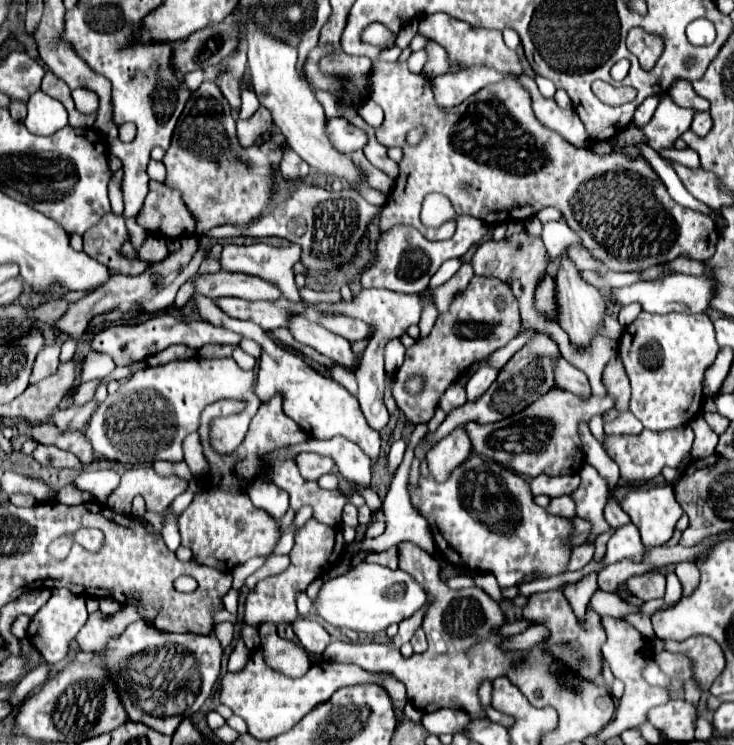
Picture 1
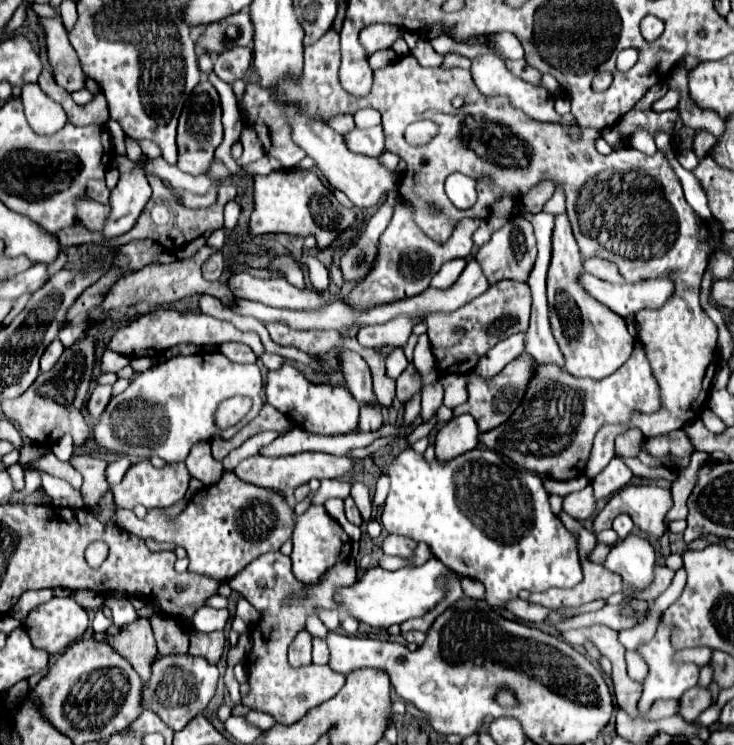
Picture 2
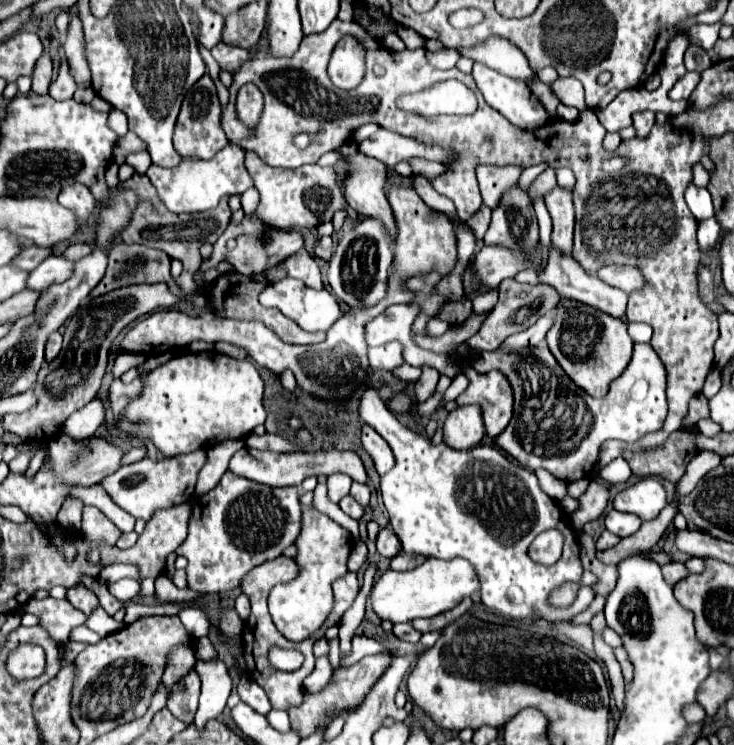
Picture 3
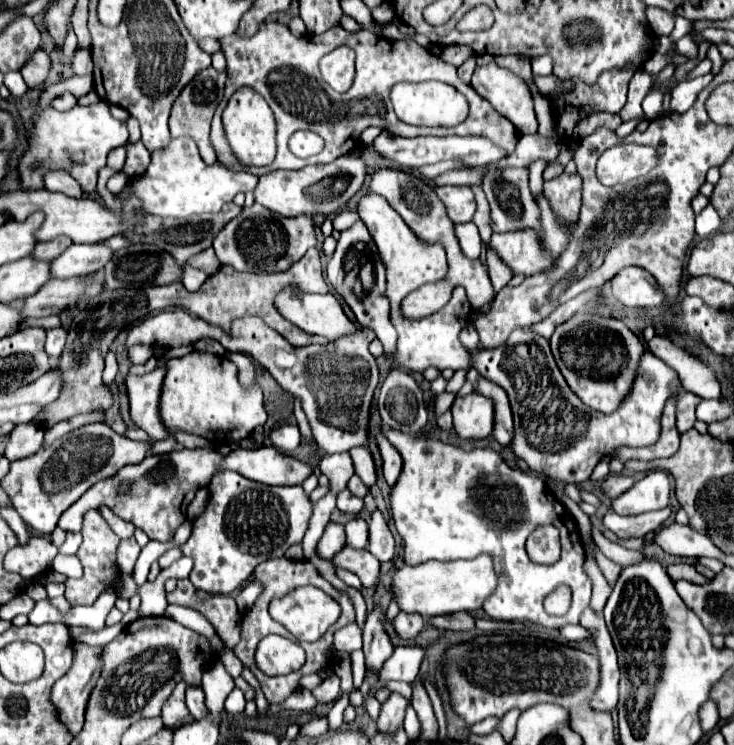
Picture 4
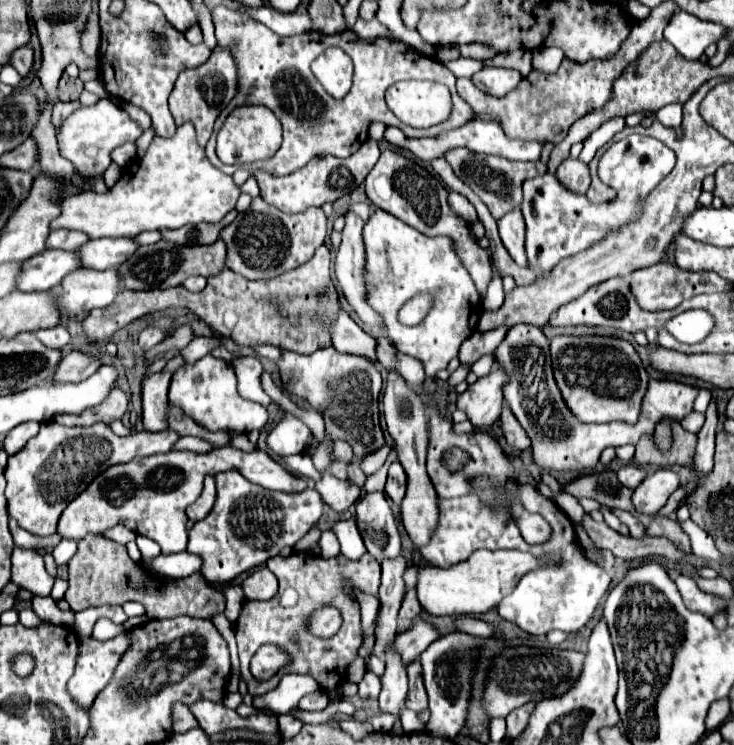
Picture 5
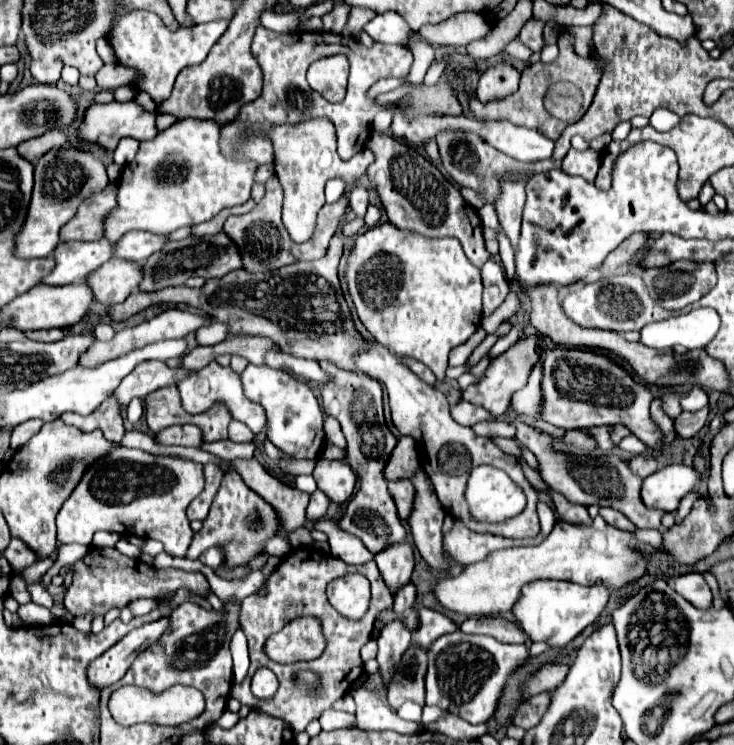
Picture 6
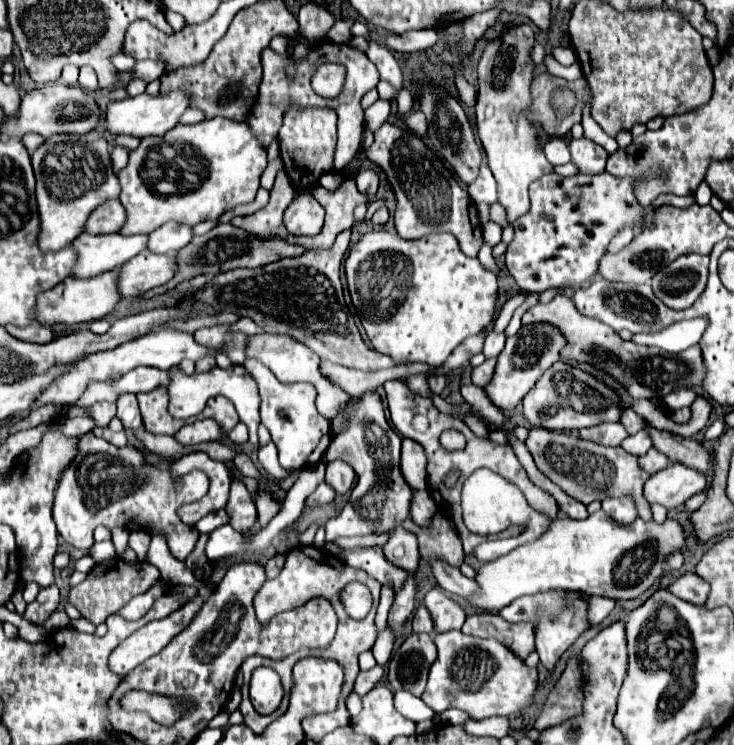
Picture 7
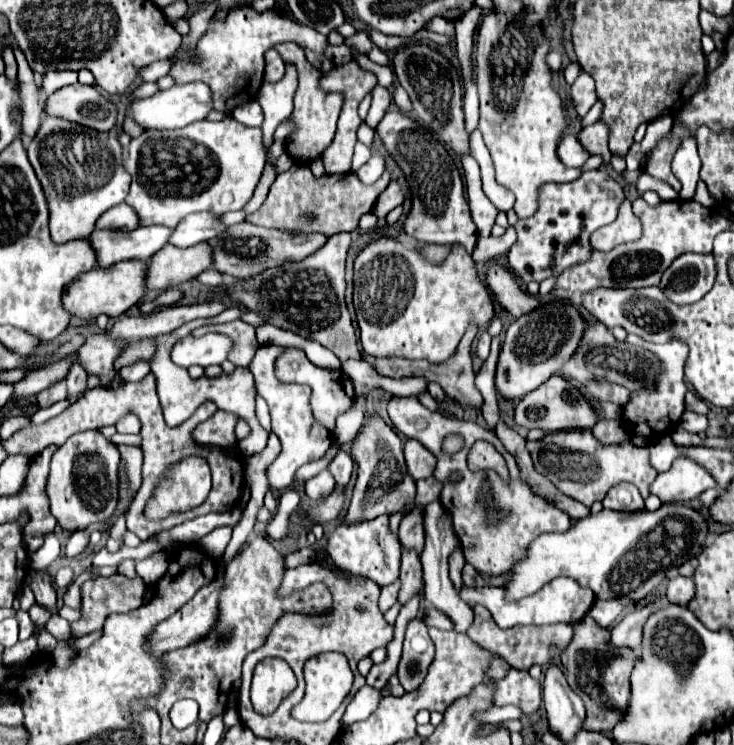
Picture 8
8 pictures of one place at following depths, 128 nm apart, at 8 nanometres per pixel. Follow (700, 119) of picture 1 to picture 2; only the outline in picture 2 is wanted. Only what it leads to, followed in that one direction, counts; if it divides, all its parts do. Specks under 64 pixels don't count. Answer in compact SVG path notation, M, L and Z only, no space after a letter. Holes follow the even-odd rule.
M698 130L696 136L694 136L694 152L698 158L704 158L708 154L708 150L714 146L716 138L712 136L712 132L706 132L706 130Z

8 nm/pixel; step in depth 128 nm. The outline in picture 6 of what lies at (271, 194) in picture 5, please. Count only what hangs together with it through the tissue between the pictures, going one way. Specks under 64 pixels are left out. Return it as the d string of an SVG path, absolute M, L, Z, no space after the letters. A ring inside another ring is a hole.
M310 120L298 126L280 126L280 136L276 132L274 138L274 174L284 188L282 222L296 242L304 242L312 236L316 214L324 206L326 182L332 178L344 178L346 188L352 188L372 164L374 156L365 147L351 158L351 164L344 164L344 160L340 160L336 154L336 132L328 120Z

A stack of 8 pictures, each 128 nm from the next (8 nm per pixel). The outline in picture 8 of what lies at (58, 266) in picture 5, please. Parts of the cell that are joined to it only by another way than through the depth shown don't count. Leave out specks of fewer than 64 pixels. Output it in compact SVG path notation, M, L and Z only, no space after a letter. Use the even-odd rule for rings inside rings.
M142 226L132 232L114 232L114 230L94 230L88 236L88 242L96 248L96 266L108 268L124 260L148 260L156 254L172 234L166 226Z

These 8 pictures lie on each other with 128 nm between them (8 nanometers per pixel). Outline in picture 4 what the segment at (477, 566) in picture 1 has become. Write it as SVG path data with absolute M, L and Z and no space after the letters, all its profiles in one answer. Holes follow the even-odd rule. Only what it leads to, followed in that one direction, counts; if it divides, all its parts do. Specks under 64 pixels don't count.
M382 428L380 432L404 460L402 476L390 490L390 512L404 540L406 564L416 566L426 560L448 562L488 554L494 558L498 576L496 592L482 606L490 618L506 622L528 620L546 628L578 624L592 594L592 582L582 570L586 554L574 518L562 502L552 500L556 496L542 478L510 468L492 448L464 450L438 438L414 436L390 428ZM540 524L552 524L560 530L562 556L554 566L532 564L526 556L524 544ZM560 584L572 588L572 606L566 616L550 616L544 612L542 602Z

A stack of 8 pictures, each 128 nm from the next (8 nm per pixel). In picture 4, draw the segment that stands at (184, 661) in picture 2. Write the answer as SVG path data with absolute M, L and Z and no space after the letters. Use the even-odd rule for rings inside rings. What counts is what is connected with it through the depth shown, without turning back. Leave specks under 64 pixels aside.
M196 686L196 688L186 688L186 708L188 708L188 712L190 712L196 720L200 720L200 718L204 718L204 716L208 714L208 710L206 710L206 706L204 706L204 692L202 692L200 686Z

